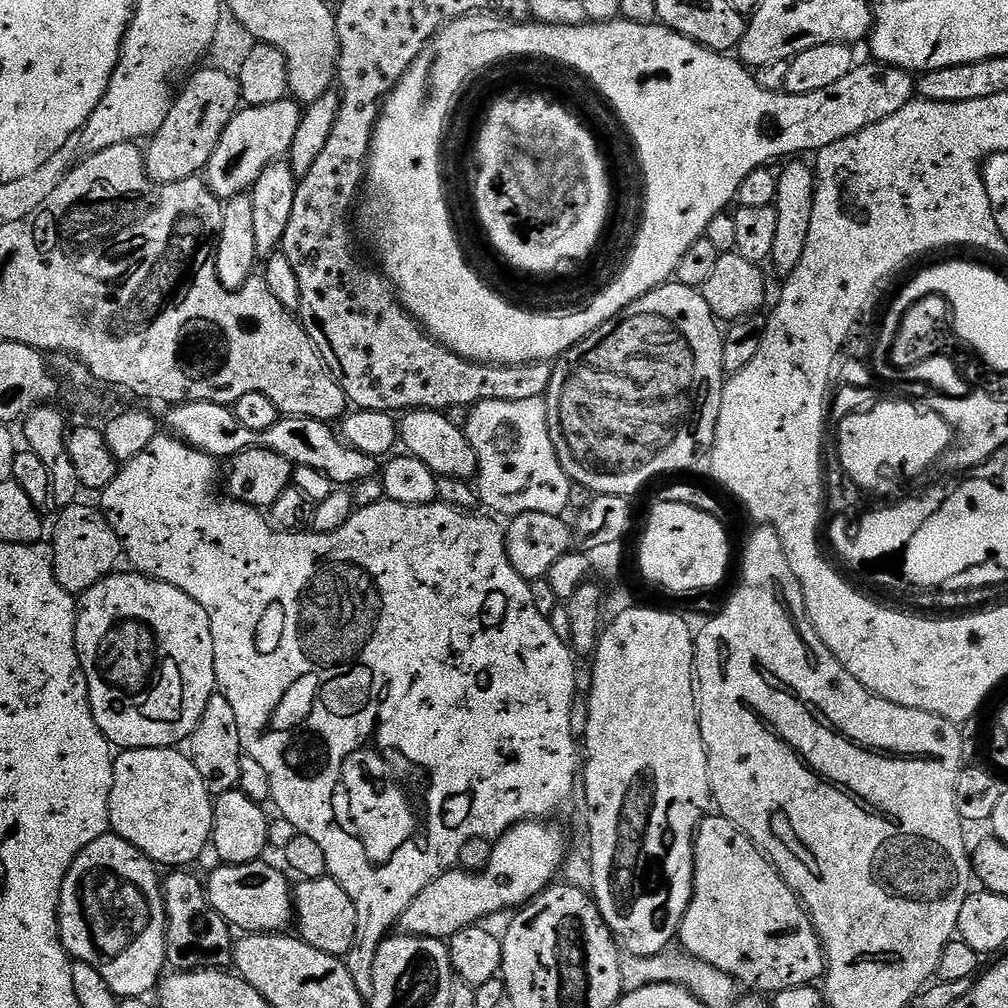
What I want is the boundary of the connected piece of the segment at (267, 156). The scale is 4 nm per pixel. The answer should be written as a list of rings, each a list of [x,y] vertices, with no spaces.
[[[285,98],[257,108],[244,106],[226,126],[206,169],[206,183],[215,196],[227,202],[234,196],[243,196],[258,182],[258,174],[275,160],[283,160],[294,142],[302,108],[295,99]]]

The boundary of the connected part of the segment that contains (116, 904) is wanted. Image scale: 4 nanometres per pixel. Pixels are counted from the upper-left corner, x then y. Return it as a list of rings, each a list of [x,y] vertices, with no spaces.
[[[109,834],[90,842],[72,863],[60,895],[60,941],[73,961],[89,964],[106,978],[106,986],[118,998],[144,998],[165,975],[168,964],[168,912],[164,908],[162,876],[142,850],[121,836]]]

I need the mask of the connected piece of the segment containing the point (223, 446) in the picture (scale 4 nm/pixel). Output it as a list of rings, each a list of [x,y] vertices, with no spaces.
[[[190,402],[169,407],[167,431],[177,440],[183,440],[189,448],[205,452],[207,456],[231,458],[239,452],[257,445],[274,450],[274,454],[282,454],[296,468],[310,466],[310,470],[318,470],[326,474],[336,486],[355,486],[364,480],[373,479],[378,472],[378,460],[368,456],[354,445],[350,445],[337,433],[332,433],[333,425],[323,420],[285,416],[270,430],[255,432],[246,430],[242,422],[238,422],[235,411],[227,404],[214,402]]]

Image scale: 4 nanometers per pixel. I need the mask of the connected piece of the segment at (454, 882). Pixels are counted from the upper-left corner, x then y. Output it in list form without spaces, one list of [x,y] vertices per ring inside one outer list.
[[[534,819],[514,825],[493,843],[490,862],[483,872],[449,870],[441,874],[414,898],[399,927],[414,936],[447,941],[463,928],[479,925],[503,908],[516,910],[527,904],[561,875],[570,852],[563,830],[552,823],[556,822]]]

